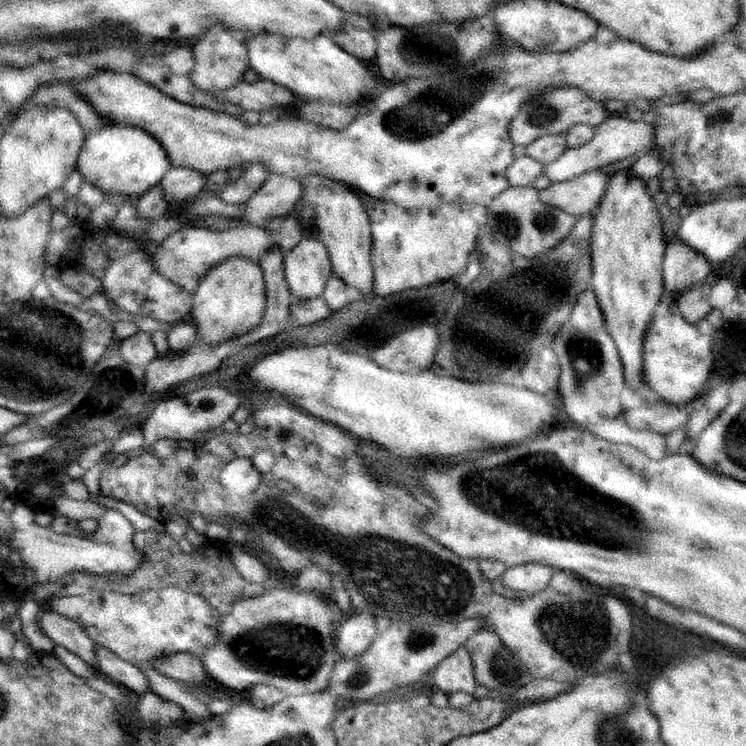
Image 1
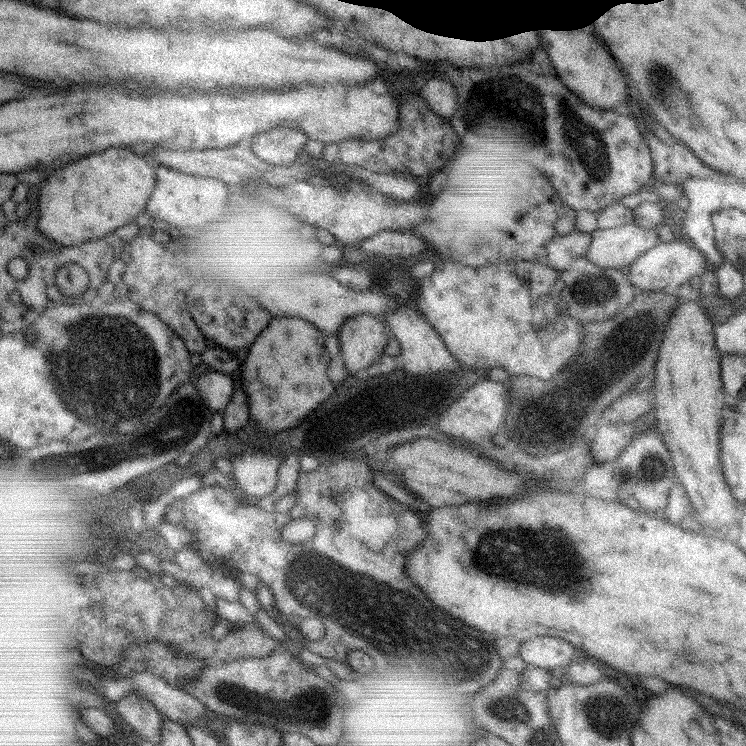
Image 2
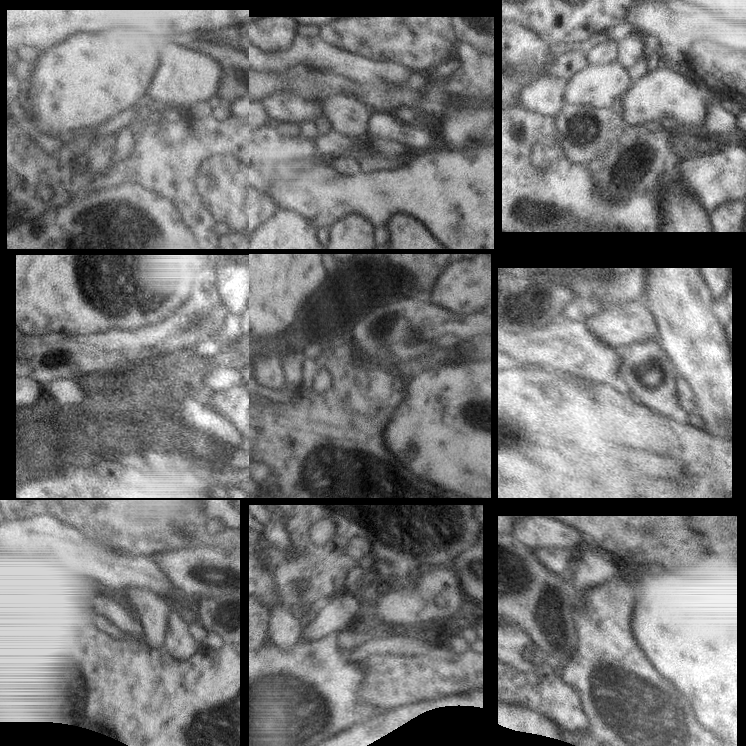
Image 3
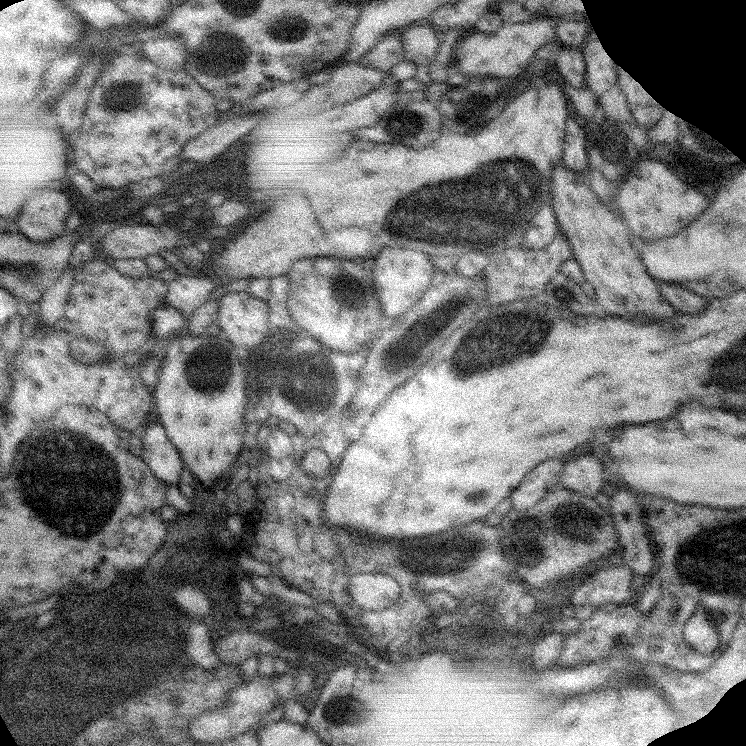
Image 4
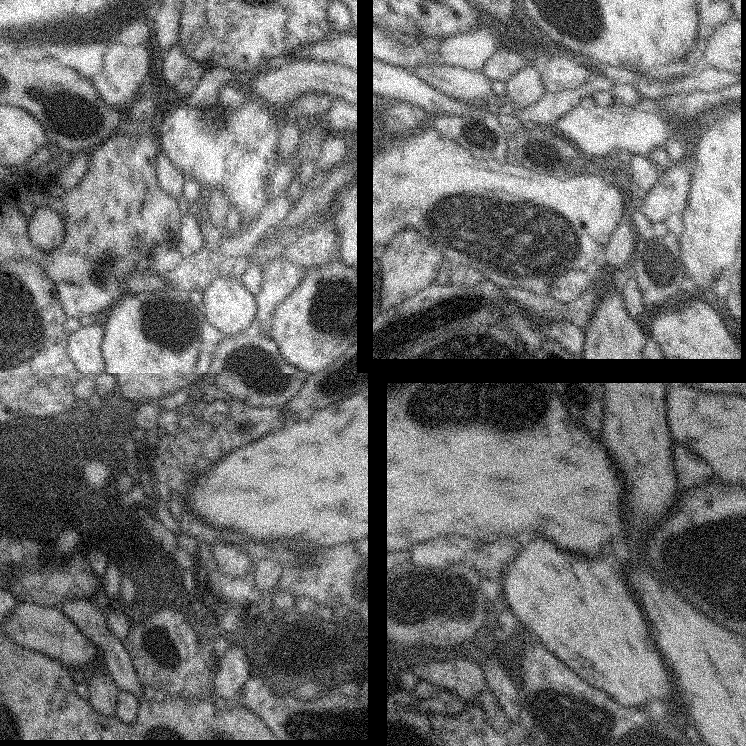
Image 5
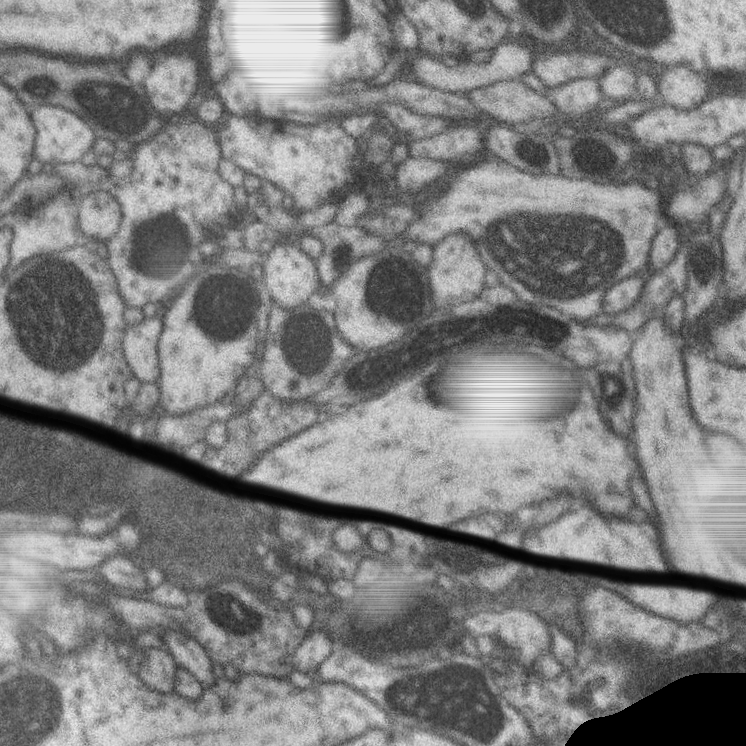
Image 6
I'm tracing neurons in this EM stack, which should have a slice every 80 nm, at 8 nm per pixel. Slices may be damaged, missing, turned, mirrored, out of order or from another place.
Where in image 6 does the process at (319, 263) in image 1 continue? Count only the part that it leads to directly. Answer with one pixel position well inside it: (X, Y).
(291, 277)

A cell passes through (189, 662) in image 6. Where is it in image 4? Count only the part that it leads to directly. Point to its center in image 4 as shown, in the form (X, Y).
(286, 736)

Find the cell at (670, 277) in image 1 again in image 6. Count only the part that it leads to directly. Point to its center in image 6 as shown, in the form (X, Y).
(666, 245)

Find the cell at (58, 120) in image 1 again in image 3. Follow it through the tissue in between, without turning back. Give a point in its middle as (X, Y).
(90, 79)

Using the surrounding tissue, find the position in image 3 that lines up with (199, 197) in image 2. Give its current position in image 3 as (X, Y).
(210, 74)

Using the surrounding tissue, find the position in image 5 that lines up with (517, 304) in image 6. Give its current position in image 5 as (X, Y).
(475, 284)

